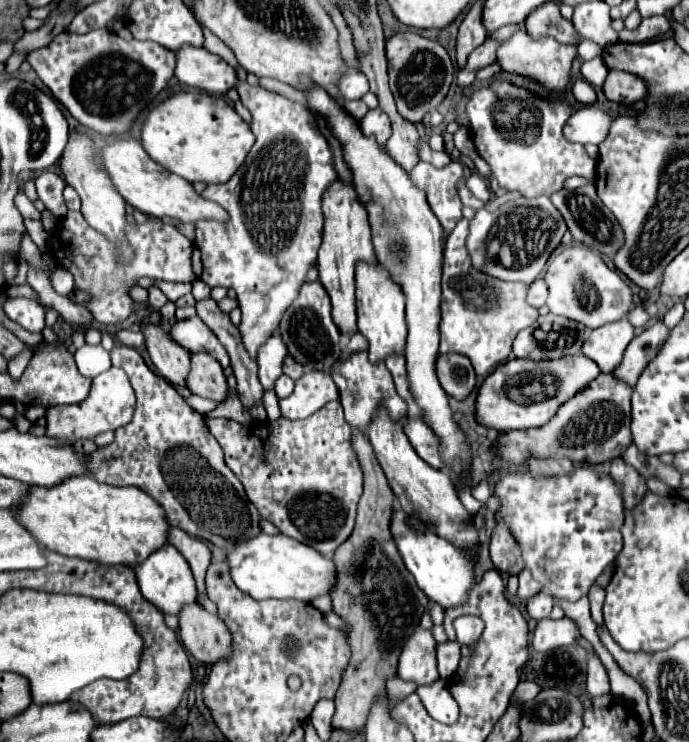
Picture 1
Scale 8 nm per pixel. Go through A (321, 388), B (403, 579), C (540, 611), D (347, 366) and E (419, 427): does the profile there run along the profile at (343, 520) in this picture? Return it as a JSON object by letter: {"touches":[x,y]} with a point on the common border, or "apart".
{"A":{"touches":[311,414]},"B":{"touches":[361,494]},"C":"apart","D":{"touches":[344,415]},"E":"apart"}

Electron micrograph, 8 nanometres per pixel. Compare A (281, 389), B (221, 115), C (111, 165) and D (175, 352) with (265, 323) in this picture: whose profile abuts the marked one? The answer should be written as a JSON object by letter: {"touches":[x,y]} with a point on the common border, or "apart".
{"A":"apart","B":{"touches":[242,163]},"C":{"touches":[219,205]},"D":"apart"}

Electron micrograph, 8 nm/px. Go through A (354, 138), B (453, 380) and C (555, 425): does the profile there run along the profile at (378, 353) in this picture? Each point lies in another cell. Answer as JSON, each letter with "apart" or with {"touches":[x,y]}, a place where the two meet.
{"A":{"touches":[404,296]},"B":"apart","C":"apart"}

